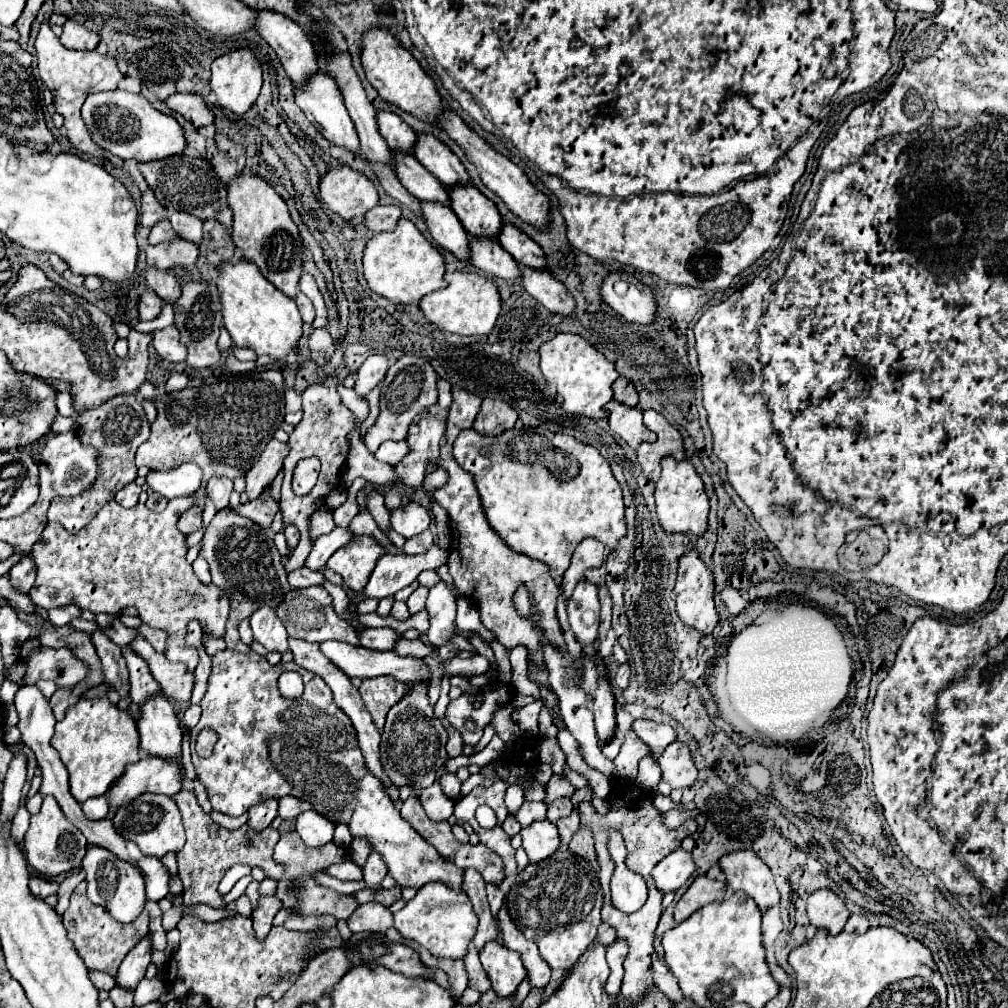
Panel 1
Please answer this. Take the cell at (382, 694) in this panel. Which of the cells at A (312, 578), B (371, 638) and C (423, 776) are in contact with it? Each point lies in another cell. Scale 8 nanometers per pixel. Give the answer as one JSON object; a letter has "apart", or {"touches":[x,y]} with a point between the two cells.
{"A":"apart","B":"apart","C":{"touches":[392,705]}}

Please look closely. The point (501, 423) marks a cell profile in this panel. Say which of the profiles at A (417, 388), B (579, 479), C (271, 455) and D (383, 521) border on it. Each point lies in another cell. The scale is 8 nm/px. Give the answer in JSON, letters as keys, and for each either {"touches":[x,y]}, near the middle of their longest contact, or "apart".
{"A":"apart","B":{"touches":[491,436]},"C":"apart","D":"apart"}

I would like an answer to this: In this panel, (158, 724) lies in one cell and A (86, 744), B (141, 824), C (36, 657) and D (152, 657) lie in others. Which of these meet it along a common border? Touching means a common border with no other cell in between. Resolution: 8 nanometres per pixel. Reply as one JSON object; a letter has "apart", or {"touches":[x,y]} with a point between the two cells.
{"A":{"touches":[139,738]},"B":"apart","C":"apart","D":{"touches":[167,696]}}

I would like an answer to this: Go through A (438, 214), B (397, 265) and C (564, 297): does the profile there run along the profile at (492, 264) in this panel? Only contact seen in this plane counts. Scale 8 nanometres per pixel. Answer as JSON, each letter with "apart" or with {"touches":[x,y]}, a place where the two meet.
{"A":{"touches":[470,250]},"B":"apart","C":{"touches":[521,273]}}

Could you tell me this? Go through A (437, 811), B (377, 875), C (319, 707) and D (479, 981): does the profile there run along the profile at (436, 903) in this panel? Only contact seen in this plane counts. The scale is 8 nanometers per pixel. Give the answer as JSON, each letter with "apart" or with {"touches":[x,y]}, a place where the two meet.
{"A":"apart","B":"apart","C":{"touches":[441,881]},"D":{"touches":[467,949]}}

